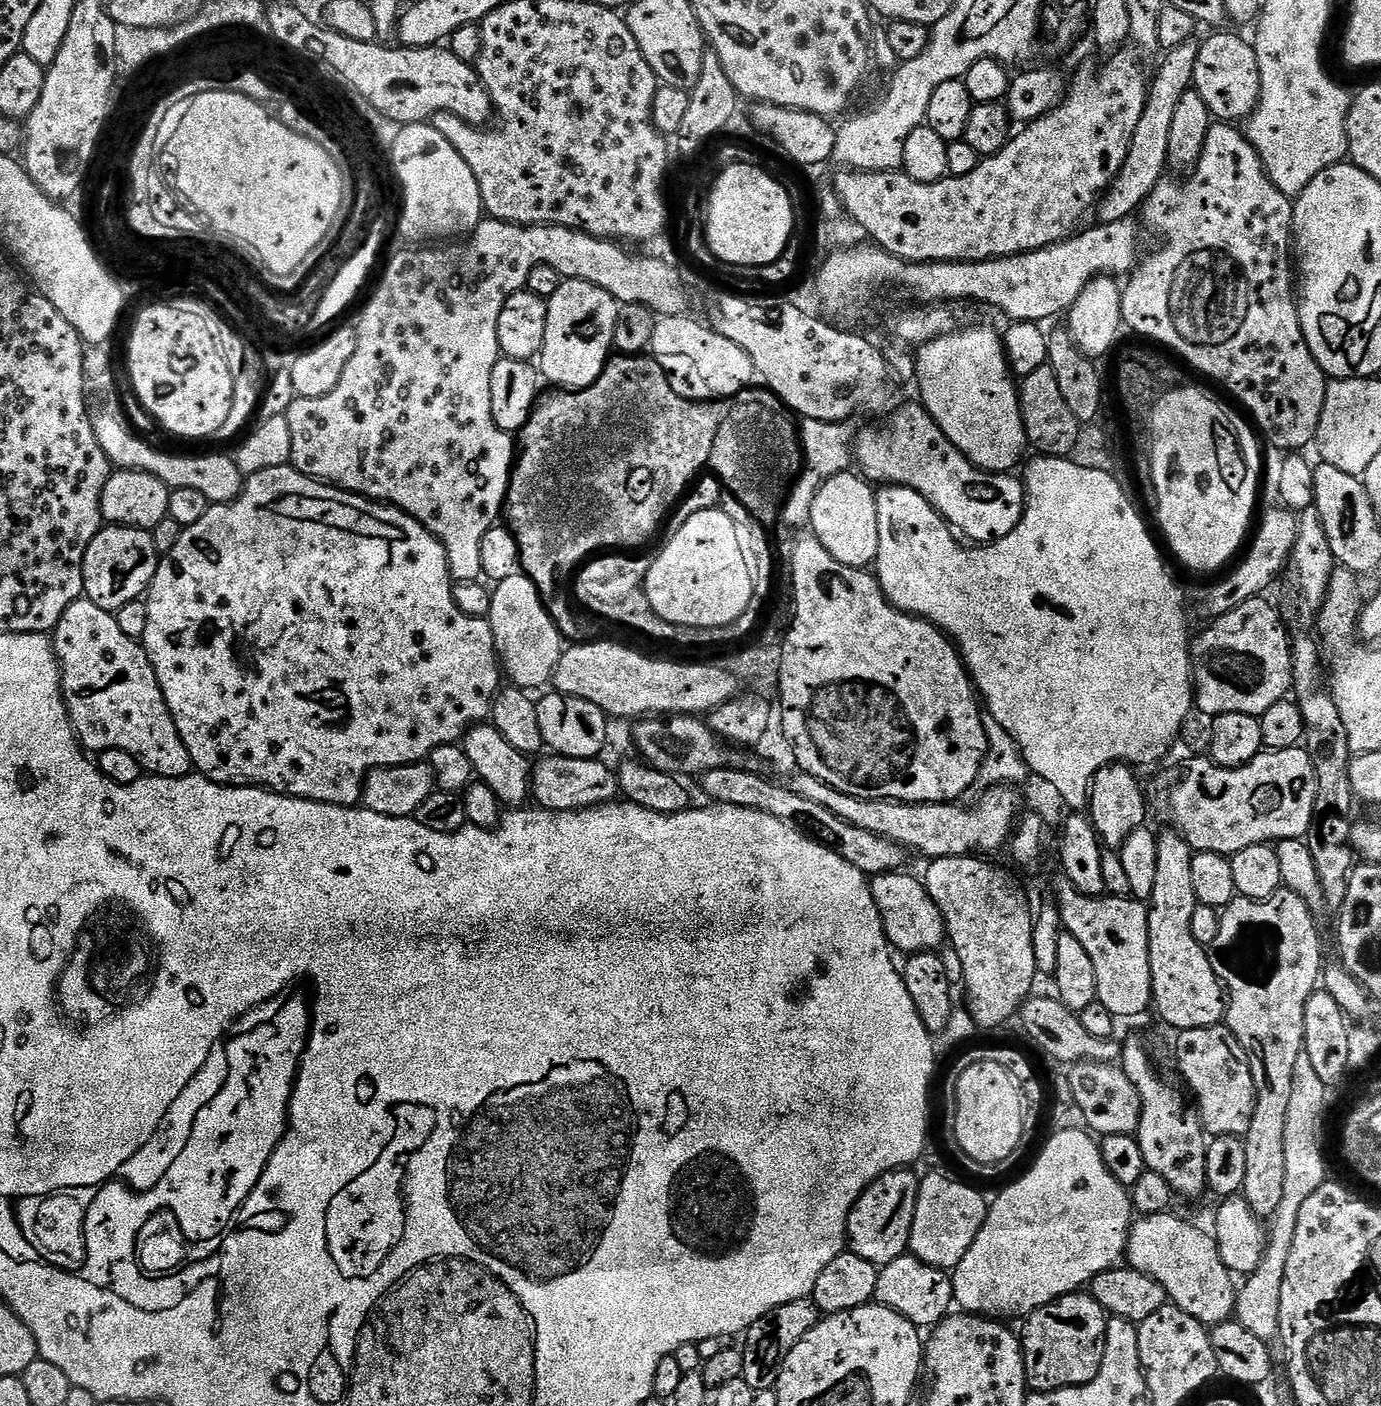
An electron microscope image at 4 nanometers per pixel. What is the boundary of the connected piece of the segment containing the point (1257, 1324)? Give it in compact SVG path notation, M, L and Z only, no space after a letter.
M1306 1049L1298 1052L1291 1078L1290 1103L1286 1112L1286 1127L1283 1134L1285 1143L1285 1183L1282 1186L1281 1205L1271 1219L1269 1241L1259 1268L1237 1291L1235 1321L1246 1327L1250 1334L1272 1344L1280 1335L1281 1288L1285 1277L1286 1263L1289 1262L1293 1246L1294 1231L1303 1203L1327 1181L1326 1164L1320 1148L1320 1122L1326 1104L1328 1088L1323 1084L1311 1063Z

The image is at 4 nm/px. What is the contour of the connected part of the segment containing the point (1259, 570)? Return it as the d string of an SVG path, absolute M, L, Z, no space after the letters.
M1275 506L1260 520L1260 529L1251 537L1246 551L1243 553L1244 561L1240 564L1240 569L1233 574L1229 580L1220 580L1208 592L1208 597L1200 604L1200 612L1208 616L1209 621L1218 619L1222 614L1230 614L1242 602L1255 600L1265 595L1264 591L1275 582L1281 579L1282 573L1288 567L1288 560L1294 550L1294 542L1298 538L1298 526L1300 525L1297 513L1283 507Z

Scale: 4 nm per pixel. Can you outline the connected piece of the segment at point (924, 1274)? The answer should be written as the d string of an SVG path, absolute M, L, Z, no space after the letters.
M905 1254L879 1269L874 1300L883 1308L902 1314L902 1318L917 1328L931 1330L953 1311L952 1277L943 1268L935 1268L917 1256Z

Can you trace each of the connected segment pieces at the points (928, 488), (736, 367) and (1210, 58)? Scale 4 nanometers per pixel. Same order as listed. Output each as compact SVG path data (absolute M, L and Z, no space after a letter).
M902 404L887 417L885 428L865 427L857 432L854 460L860 463L864 479L876 486L897 484L922 494L932 509L961 537L969 536L973 545L983 546L1006 538L1024 513L1023 483L1007 472L985 472L971 464L942 434L923 404Z
M688 314L659 317L654 326L651 355L667 374L670 386L682 398L715 402L739 397L739 392L756 376L750 354L746 354L742 346L734 346L730 338L722 338L722 334L715 332L707 323L699 324L690 317Z
M1216 30L1198 50L1198 62L1194 62L1192 88L1202 94L1202 102L1220 122L1244 122L1256 109L1260 100L1260 75L1255 47L1232 32Z

